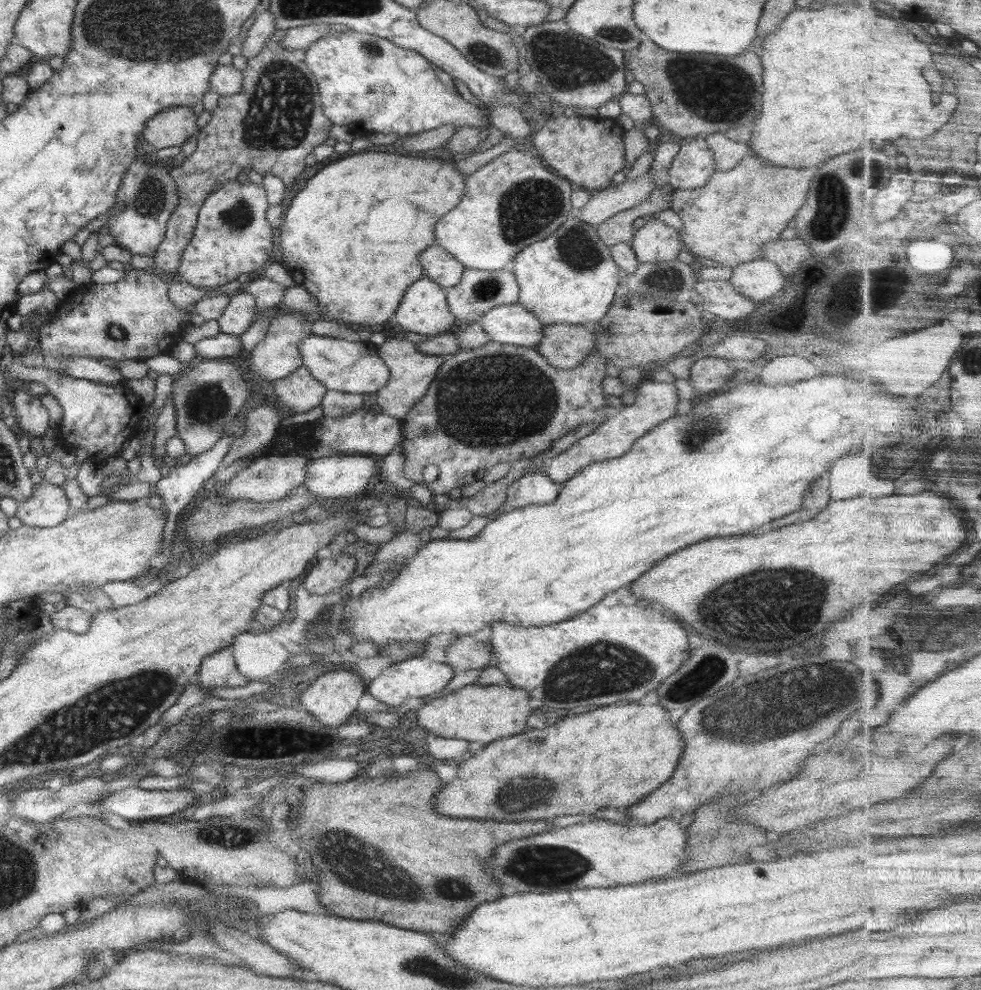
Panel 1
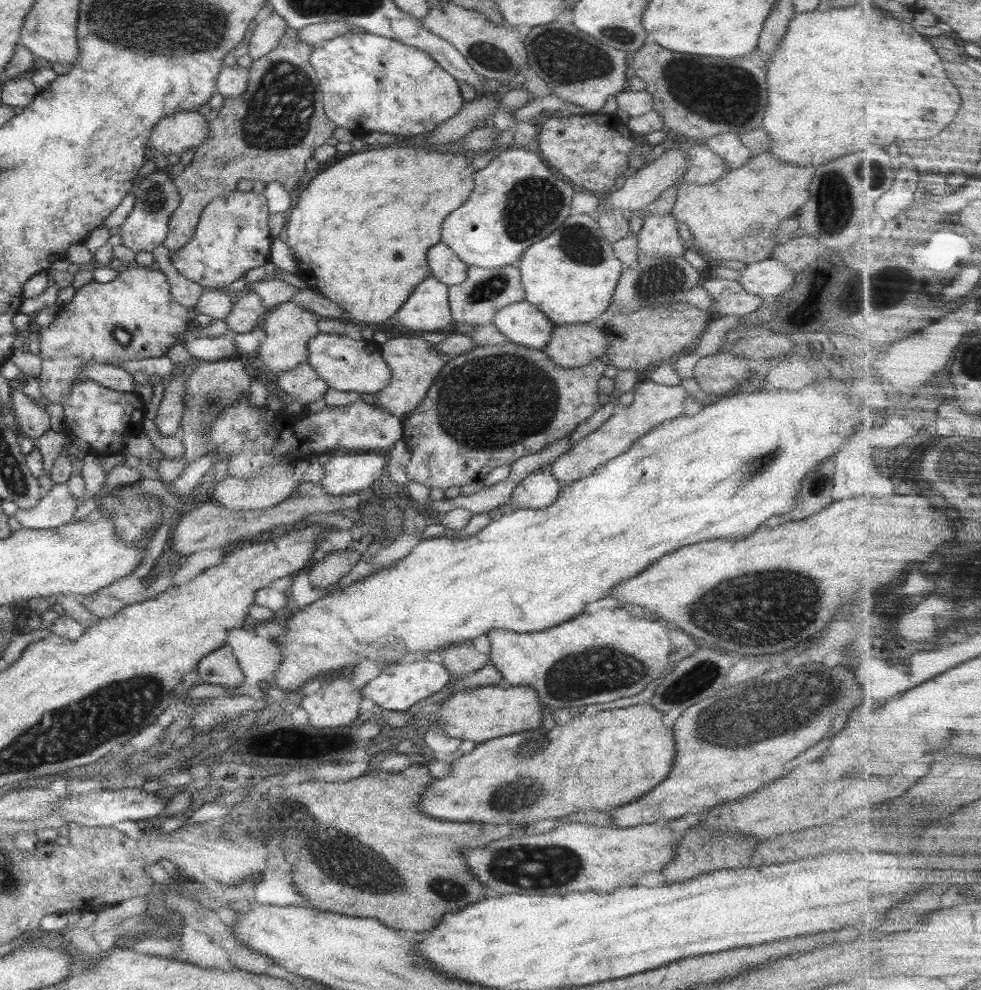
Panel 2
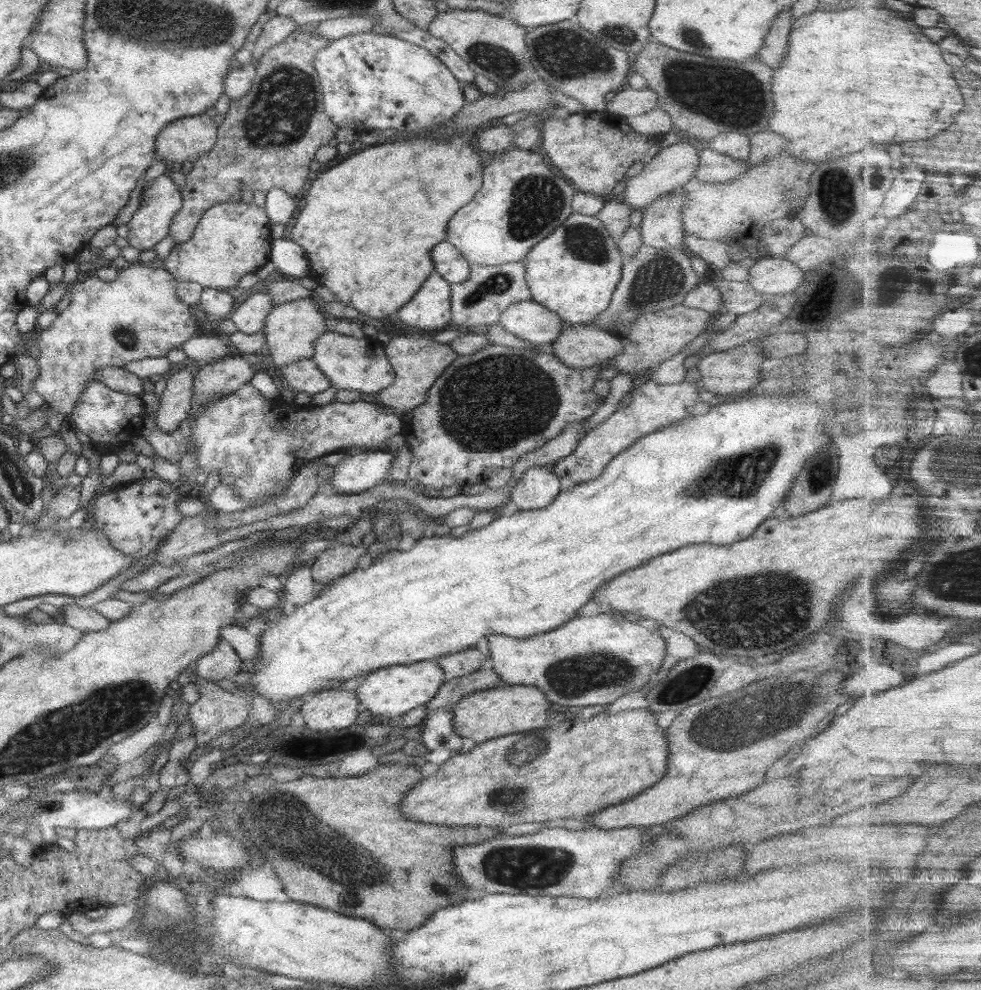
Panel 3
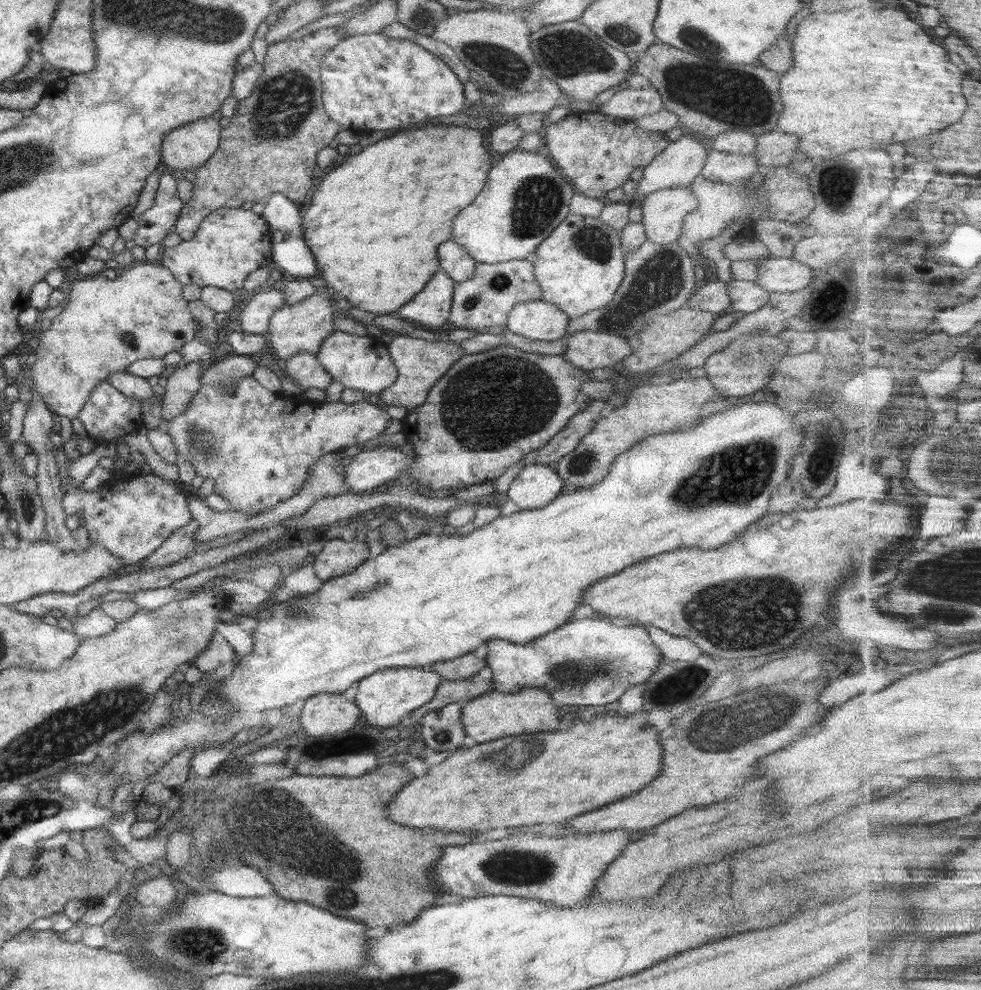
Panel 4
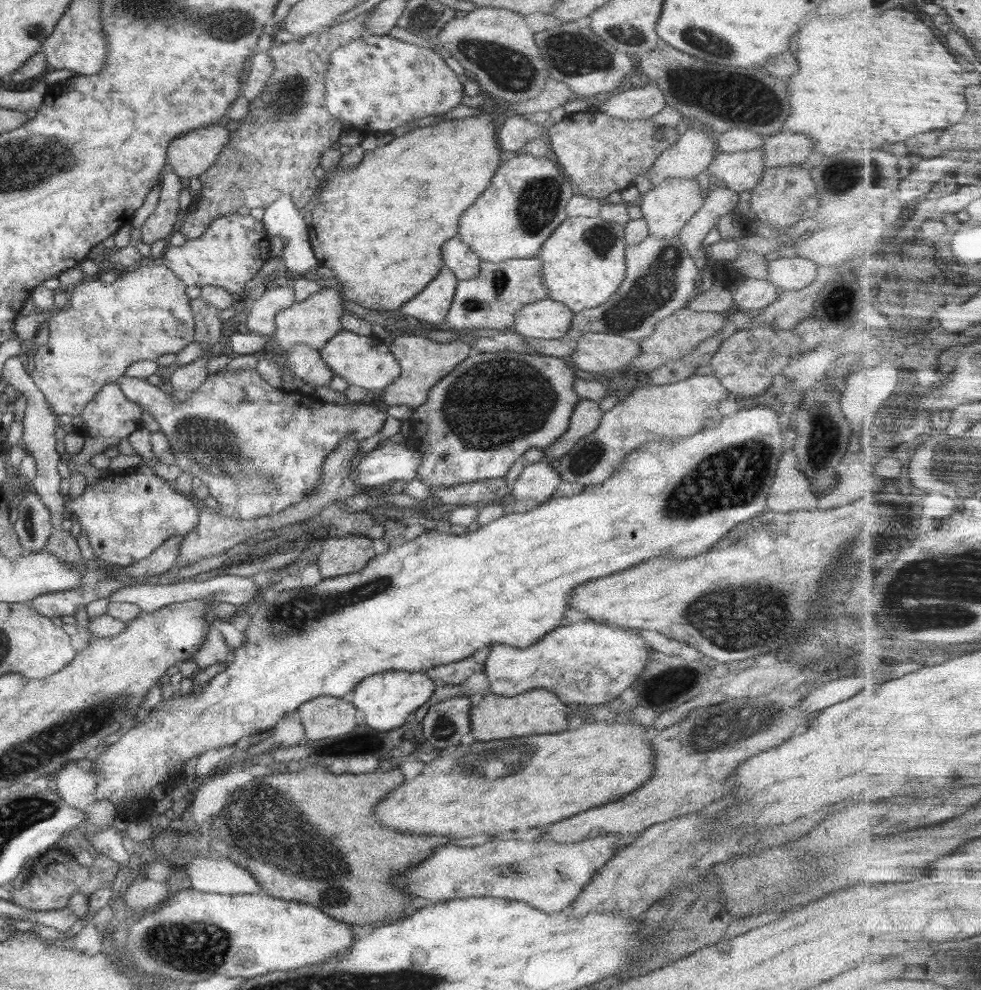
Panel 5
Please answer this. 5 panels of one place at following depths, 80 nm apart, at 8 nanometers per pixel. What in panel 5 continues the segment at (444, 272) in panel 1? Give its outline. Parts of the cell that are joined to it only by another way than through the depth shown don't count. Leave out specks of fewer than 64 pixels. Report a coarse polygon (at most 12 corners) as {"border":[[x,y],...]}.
{"border":[[458,238],[442,260],[458,281],[478,276],[481,258]]}

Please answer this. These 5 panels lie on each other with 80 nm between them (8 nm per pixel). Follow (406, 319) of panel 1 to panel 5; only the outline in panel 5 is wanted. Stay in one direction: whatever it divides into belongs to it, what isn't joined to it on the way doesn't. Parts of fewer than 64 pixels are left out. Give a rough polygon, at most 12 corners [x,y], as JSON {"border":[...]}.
{"border":[[443,265],[398,312],[430,324],[448,315],[458,282]]}

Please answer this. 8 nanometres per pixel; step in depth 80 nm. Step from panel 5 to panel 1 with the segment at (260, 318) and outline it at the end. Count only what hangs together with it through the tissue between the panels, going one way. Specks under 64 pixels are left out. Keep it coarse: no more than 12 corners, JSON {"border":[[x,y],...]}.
{"border":[[252,295],[231,296],[218,323],[240,335],[260,315]]}

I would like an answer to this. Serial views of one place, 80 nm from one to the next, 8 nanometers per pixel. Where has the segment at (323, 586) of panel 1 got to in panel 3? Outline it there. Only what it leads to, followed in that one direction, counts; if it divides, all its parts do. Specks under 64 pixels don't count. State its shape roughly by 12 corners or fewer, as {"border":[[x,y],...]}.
{"border":[[341,544],[324,550],[311,573],[328,585],[357,568],[366,546]]}

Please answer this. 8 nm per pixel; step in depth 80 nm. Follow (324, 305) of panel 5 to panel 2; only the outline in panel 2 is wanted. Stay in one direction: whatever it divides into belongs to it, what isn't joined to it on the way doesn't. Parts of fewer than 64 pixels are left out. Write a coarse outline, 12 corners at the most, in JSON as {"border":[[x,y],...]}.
{"border":[[281,303],[261,323],[271,376],[308,361],[320,317]]}

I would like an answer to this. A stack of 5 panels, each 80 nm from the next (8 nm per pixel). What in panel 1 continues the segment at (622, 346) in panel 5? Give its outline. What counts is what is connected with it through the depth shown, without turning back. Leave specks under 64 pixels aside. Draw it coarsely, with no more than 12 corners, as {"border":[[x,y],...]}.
{"border":[[584,325],[543,327],[536,352],[554,368],[576,368],[594,351]]}

